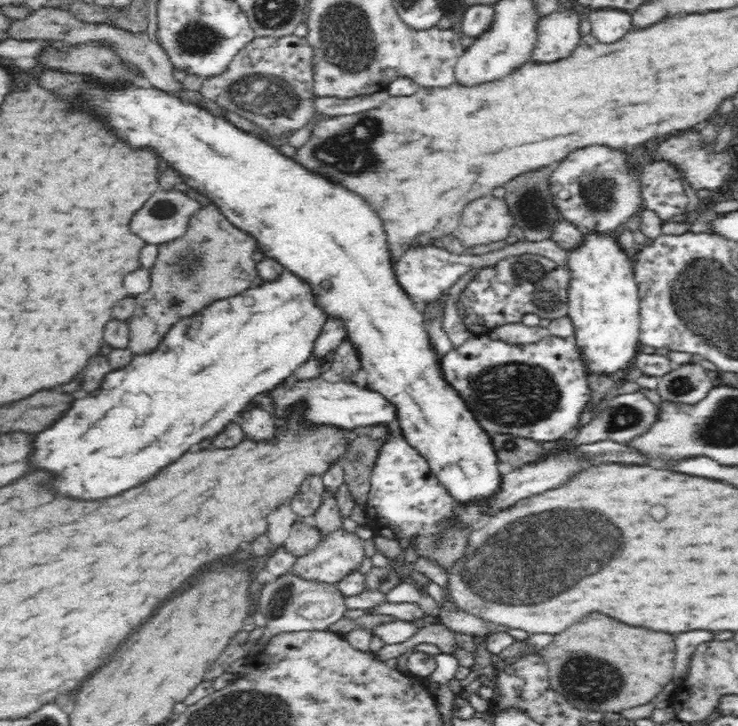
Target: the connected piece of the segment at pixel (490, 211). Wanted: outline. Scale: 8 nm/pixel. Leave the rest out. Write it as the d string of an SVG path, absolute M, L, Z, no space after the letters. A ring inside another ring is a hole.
M492 196L474 202L474 206L470 206L470 210L464 212L461 225L454 235L462 243L462 246L467 248L502 240L509 233L512 226L512 215L510 215L505 200Z

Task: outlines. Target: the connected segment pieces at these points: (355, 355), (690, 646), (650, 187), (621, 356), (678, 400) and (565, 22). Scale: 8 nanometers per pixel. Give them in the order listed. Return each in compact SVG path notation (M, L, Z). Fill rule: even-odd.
M347 338L323 360L325 369L322 376L328 382L344 382L348 378L353 378L362 369L362 355L360 349L352 343L352 339Z
M692 630L692 632L676 634L676 660L678 660L678 666L676 666L674 676L672 676L674 684L678 684L680 680L686 678L696 648L702 642L708 642L708 640L712 640L712 634L704 632L704 630Z
M654 164L645 170L643 189L645 208L655 213L659 222L672 222L687 204L684 184L678 171L666 164Z
M586 234L586 242L570 255L573 280L569 286L569 311L567 316L574 327L575 346L580 362L588 377L610 377L616 372L624 372L632 366L632 360L640 352L640 293L635 281L631 260L618 247L614 236L602 237Z
M680 365L678 370L659 377L657 392L666 403L696 406L705 401L714 386L699 365Z
M568 7L545 16L533 60L546 63L568 58L581 41L580 22L581 15Z

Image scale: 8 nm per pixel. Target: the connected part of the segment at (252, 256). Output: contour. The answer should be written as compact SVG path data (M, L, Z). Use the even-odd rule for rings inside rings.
M216 203L202 207L191 218L184 236L158 248L159 255L150 268L150 290L133 296L135 313L127 320L130 328L128 349L136 356L154 354L173 326L184 317L190 318L216 301L237 297L246 290L262 286L263 278L258 272L258 239L230 222Z

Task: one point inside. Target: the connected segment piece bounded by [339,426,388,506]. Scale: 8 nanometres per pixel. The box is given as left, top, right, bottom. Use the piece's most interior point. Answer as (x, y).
(358, 463)

